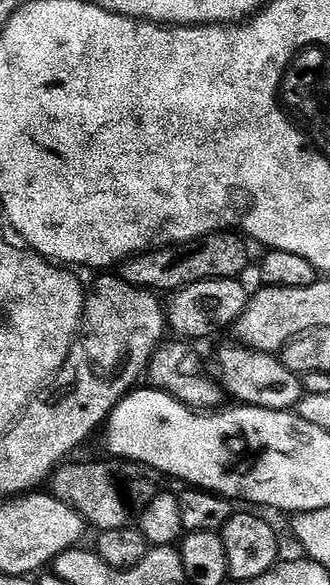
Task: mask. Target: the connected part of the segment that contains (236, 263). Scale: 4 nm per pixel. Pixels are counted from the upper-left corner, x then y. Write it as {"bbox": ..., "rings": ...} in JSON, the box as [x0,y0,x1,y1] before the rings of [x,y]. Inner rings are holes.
{"bbox":[119,230,250,294],"rings":[[[222,230],[186,244],[170,244],[168,248],[155,248],[142,252],[140,256],[132,256],[120,265],[119,275],[133,286],[158,294],[172,294],[195,282],[244,277],[249,268],[249,247],[250,241],[240,231]]]}

